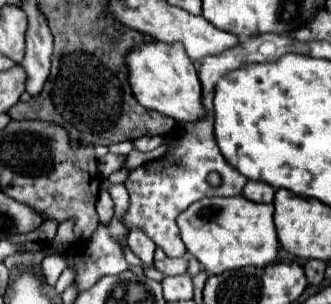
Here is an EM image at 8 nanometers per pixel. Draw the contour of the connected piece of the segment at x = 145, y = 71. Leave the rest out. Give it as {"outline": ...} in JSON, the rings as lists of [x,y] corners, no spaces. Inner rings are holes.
{"outline":[[[155,40],[155,42],[139,44],[129,54],[125,54],[125,66],[127,66],[127,72],[129,72],[129,86],[133,88],[133,96],[137,96],[137,102],[141,102],[145,108],[157,110],[165,116],[171,116],[181,124],[195,122],[205,114],[203,106],[201,106],[201,84],[199,84],[199,78],[197,78],[197,70],[195,70],[193,62],[189,60],[189,56],[185,54],[185,50],[179,42],[167,44],[167,42]]]}

